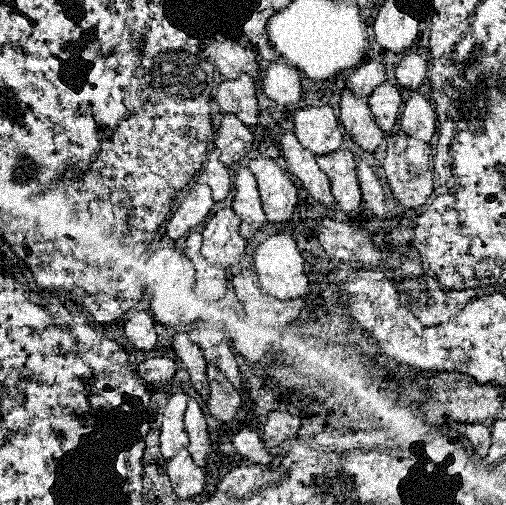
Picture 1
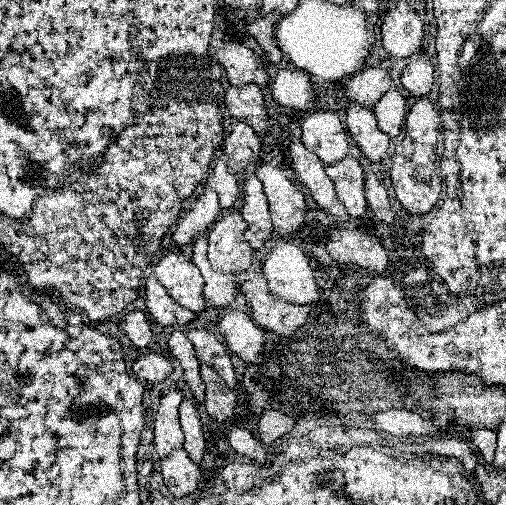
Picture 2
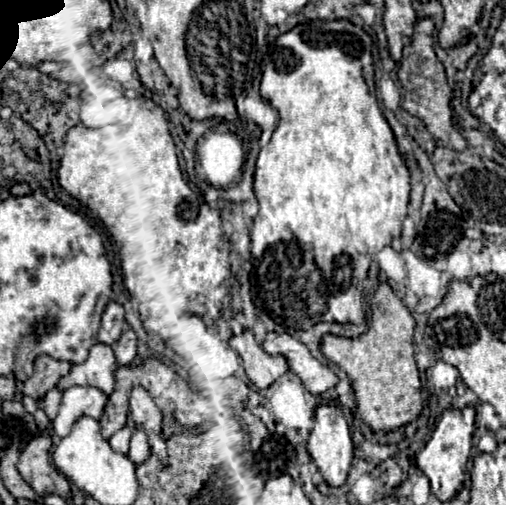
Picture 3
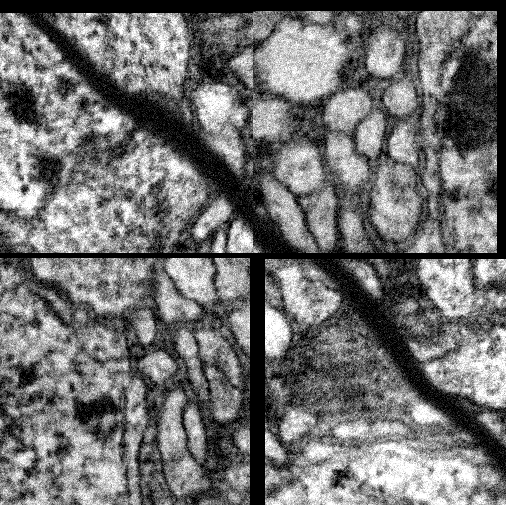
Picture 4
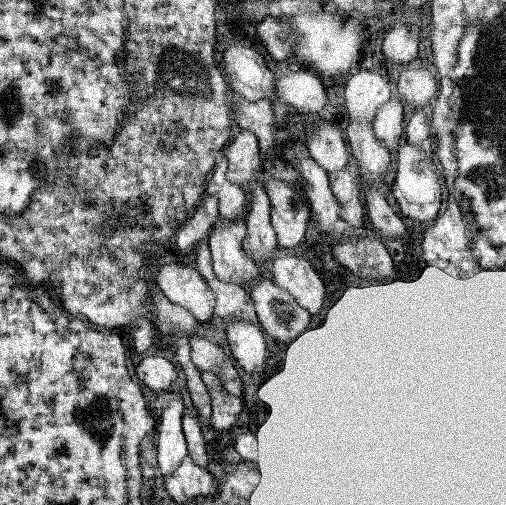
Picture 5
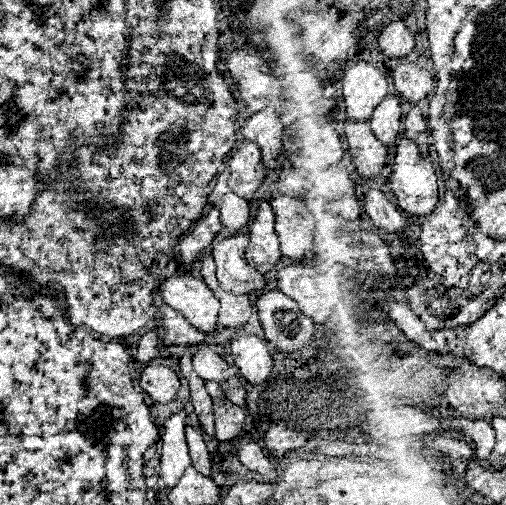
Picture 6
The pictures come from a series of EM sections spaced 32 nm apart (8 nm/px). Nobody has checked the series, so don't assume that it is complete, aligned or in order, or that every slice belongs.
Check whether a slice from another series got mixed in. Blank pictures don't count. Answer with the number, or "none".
3

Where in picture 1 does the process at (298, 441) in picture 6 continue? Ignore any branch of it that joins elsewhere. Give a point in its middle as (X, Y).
(279, 426)

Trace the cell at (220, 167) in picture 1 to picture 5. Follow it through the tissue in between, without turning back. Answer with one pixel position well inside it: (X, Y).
(233, 199)

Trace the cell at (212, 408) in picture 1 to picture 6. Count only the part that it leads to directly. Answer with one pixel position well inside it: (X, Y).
(230, 420)

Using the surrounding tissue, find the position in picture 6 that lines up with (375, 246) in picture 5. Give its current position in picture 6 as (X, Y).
(372, 238)

